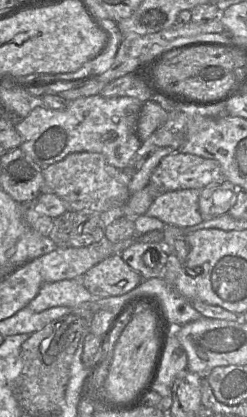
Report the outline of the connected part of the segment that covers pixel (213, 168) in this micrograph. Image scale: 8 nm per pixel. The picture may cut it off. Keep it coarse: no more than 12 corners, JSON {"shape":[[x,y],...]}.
{"shape":[[182,151],[150,176],[156,195],[225,180],[216,160]]}

